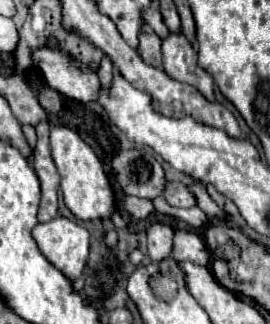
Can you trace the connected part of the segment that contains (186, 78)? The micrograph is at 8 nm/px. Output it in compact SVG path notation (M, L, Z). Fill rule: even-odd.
M170 34L162 42L164 70L170 78L194 86L206 100L214 100L214 82L208 72L204 72L196 62L196 52L182 34Z

